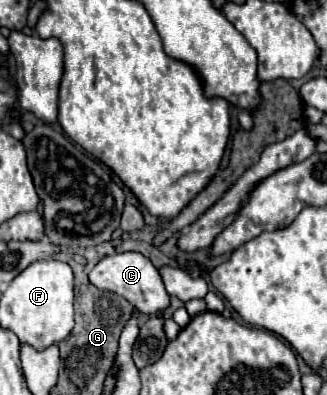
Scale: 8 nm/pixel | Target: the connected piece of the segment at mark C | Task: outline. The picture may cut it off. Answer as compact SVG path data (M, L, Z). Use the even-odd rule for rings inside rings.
M118 252L118 254L102 258L90 270L88 280L96 288L116 292L116 294L124 296L132 306L136 306L142 314L148 314L148 316L158 316L158 314L166 312L168 306L170 306L170 294L164 288L160 272L156 272L152 262L148 258L144 258L142 254L138 254L138 252L124 252L124 254Z

